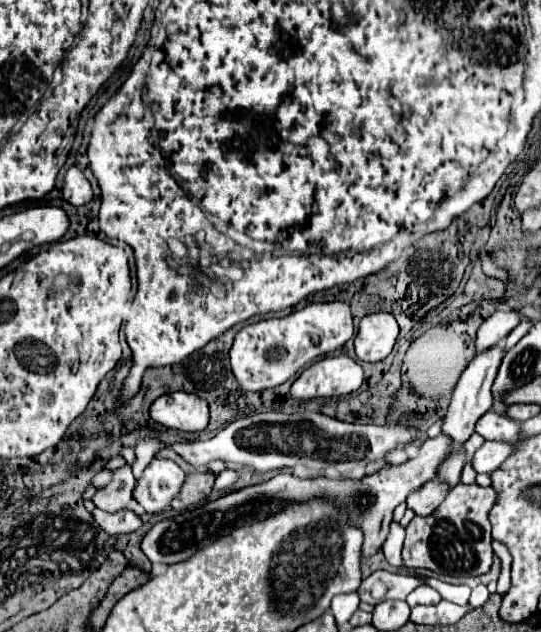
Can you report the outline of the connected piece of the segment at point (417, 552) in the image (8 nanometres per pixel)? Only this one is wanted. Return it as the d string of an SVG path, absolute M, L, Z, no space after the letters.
M459 483L455 491L451 491L445 501L427 517L415 517L407 527L407 537L403 545L403 563L407 569L431 569L441 575L453 575L453 577L473 577L483 575L491 569L493 563L493 549L491 549L491 525L489 525L489 511L495 505L497 491L493 487L479 487L463 485Z

